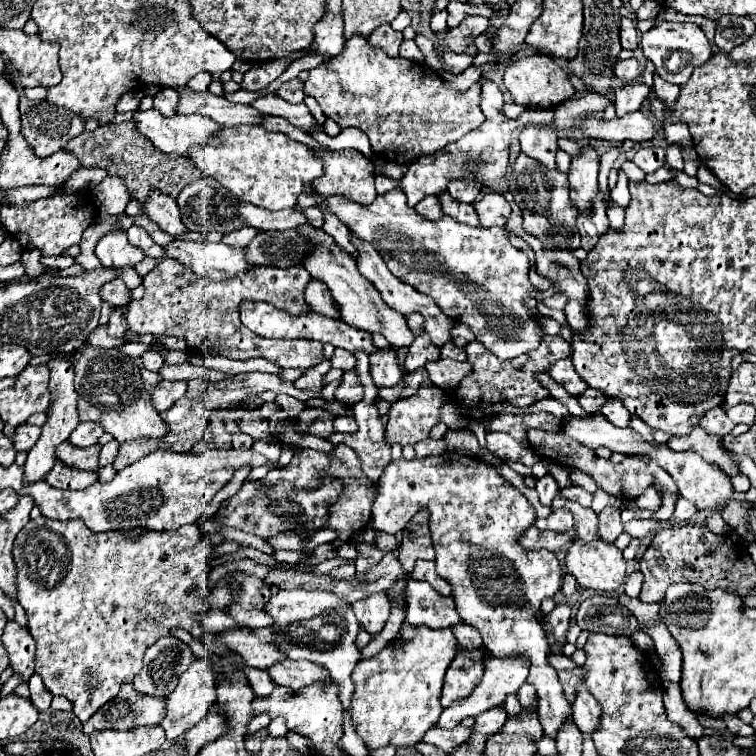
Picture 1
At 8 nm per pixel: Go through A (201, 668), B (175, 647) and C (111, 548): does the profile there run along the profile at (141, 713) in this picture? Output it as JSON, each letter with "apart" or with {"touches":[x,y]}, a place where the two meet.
{"A":{"touches":[164,714]},"B":{"touches":[146,695]},"C":{"touches":[108,702]}}

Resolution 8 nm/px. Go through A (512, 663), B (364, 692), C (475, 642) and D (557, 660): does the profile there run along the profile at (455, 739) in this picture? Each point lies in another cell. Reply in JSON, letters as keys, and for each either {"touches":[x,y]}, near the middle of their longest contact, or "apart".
{"A":{"touches":[446,727]},"B":{"touches":[425,732]},"C":"apart","D":"apart"}

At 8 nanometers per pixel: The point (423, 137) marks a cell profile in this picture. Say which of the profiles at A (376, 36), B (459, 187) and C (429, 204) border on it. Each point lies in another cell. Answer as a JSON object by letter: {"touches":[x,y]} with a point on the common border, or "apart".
{"A":{"touches":[382,49]},"B":"apart","C":"apart"}

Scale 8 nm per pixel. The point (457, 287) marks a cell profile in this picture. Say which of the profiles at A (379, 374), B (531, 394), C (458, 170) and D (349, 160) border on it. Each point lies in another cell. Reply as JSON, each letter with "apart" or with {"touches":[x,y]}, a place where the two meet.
{"A":"apart","B":{"touches":[508,358]},"C":{"touches":[406,197]},"D":{"touches":[344,196]}}

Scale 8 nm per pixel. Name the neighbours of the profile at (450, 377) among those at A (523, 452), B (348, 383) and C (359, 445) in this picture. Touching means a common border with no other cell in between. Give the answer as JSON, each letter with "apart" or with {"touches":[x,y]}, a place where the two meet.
{"A":"apart","B":"apart","C":"apart"}

